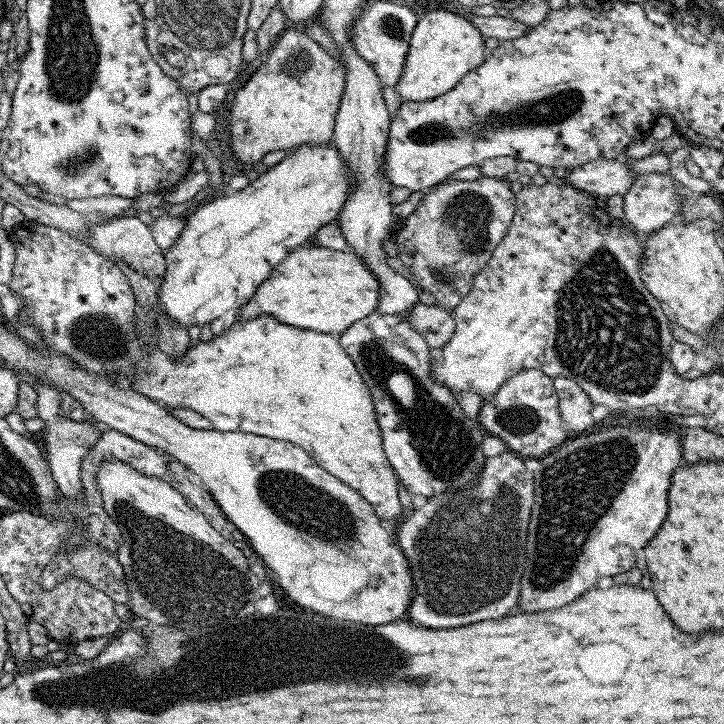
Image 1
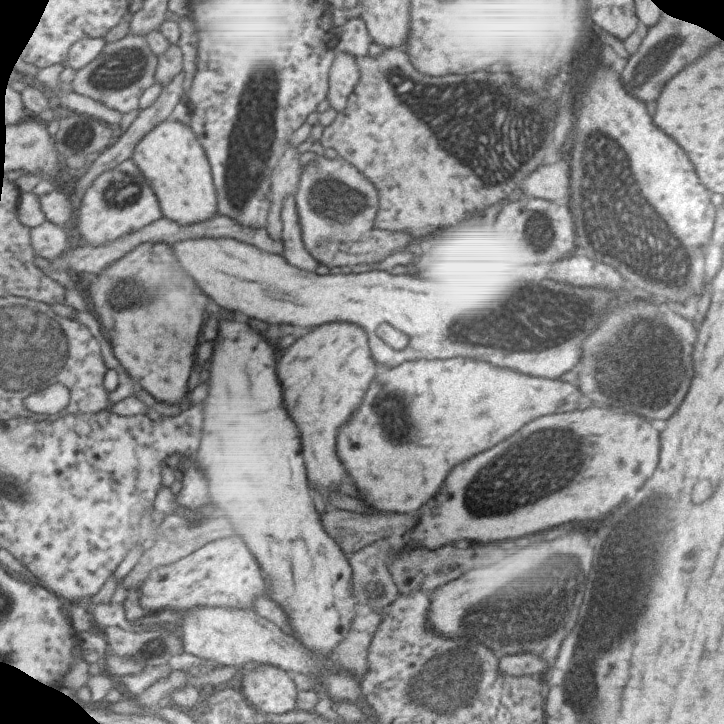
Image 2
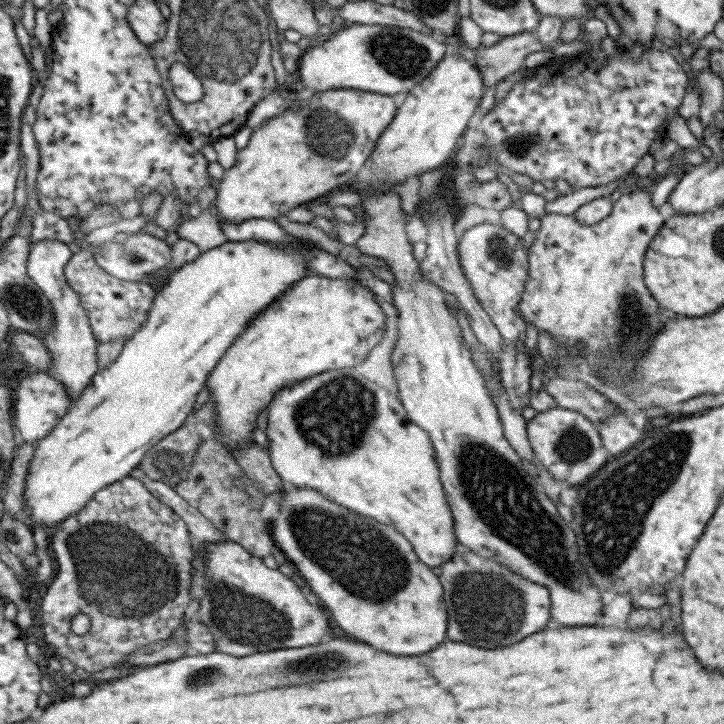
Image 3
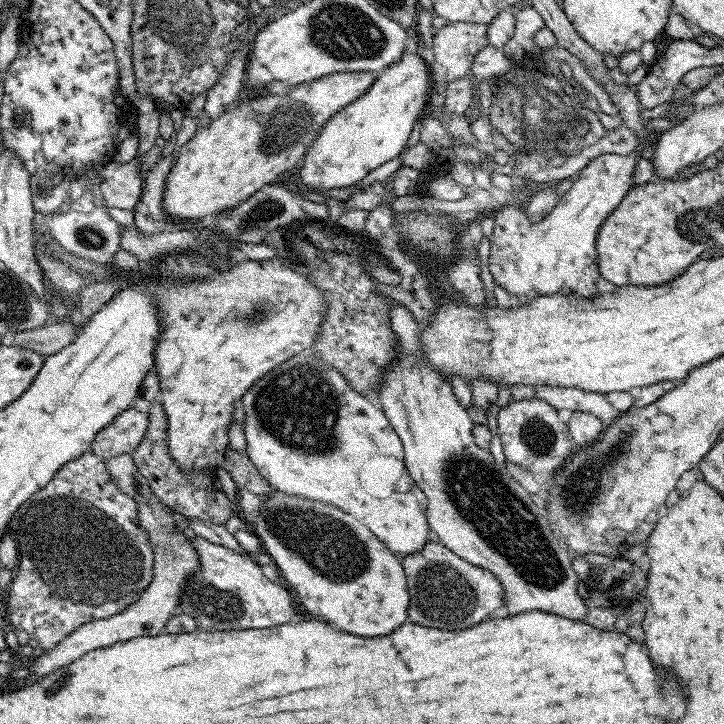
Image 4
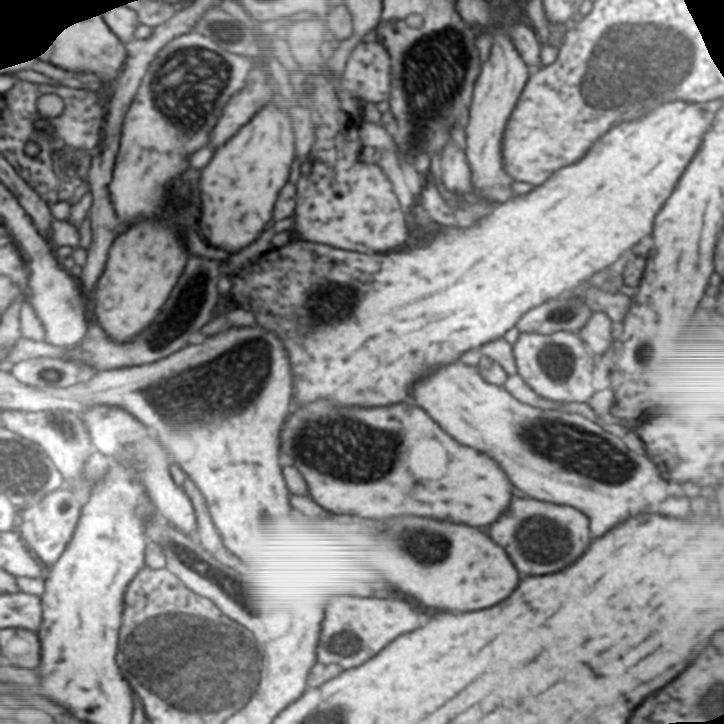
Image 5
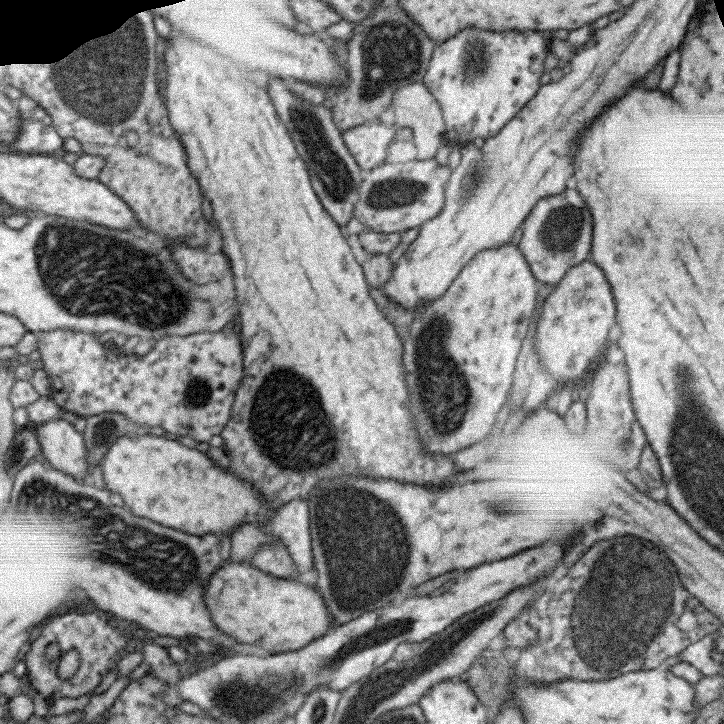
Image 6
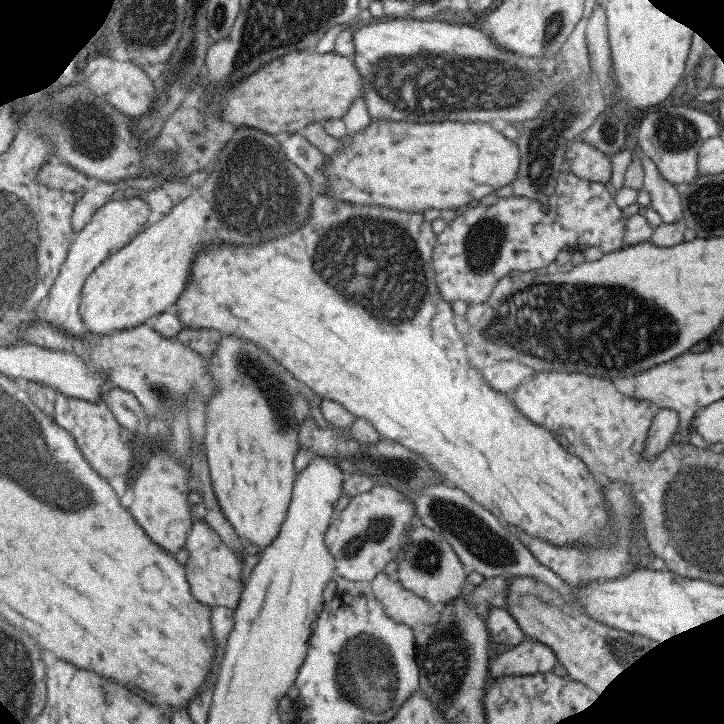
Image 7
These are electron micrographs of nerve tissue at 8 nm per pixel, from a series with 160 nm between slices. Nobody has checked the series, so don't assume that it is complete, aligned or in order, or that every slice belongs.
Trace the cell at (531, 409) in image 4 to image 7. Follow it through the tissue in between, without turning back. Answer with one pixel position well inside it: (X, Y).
(365, 537)

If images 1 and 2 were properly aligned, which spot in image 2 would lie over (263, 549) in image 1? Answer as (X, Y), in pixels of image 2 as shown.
(536, 527)

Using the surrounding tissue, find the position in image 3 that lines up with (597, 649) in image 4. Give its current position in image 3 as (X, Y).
(634, 668)

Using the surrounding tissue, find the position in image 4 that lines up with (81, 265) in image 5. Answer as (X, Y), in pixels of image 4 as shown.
(154, 150)

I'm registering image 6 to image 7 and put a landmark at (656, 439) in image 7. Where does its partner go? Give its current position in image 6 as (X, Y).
(114, 154)

